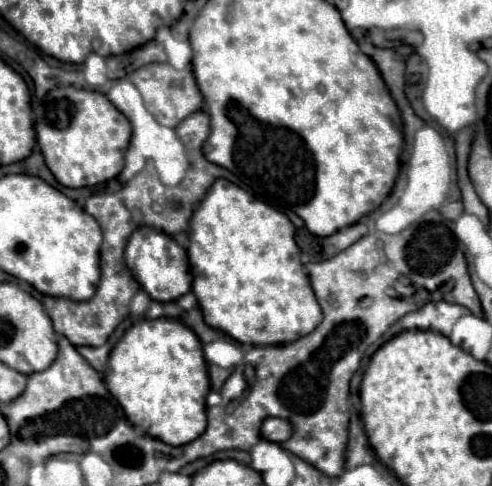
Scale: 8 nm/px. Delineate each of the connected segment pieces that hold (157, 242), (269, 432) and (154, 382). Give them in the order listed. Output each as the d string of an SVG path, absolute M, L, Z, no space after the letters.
M151 226L137 228L125 246L125 266L133 274L133 278L141 284L141 288L149 294L155 302L173 302L191 292L191 274L187 268L187 252L179 246L169 234L157 232Z
M265 418L263 426L261 426L261 436L269 442L285 442L289 438L289 434L293 434L293 426L291 422L285 422L285 418Z
M143 318L111 350L103 380L133 426L165 444L183 446L201 436L207 426L205 396L209 392L209 374L201 350L197 334L179 320Z

